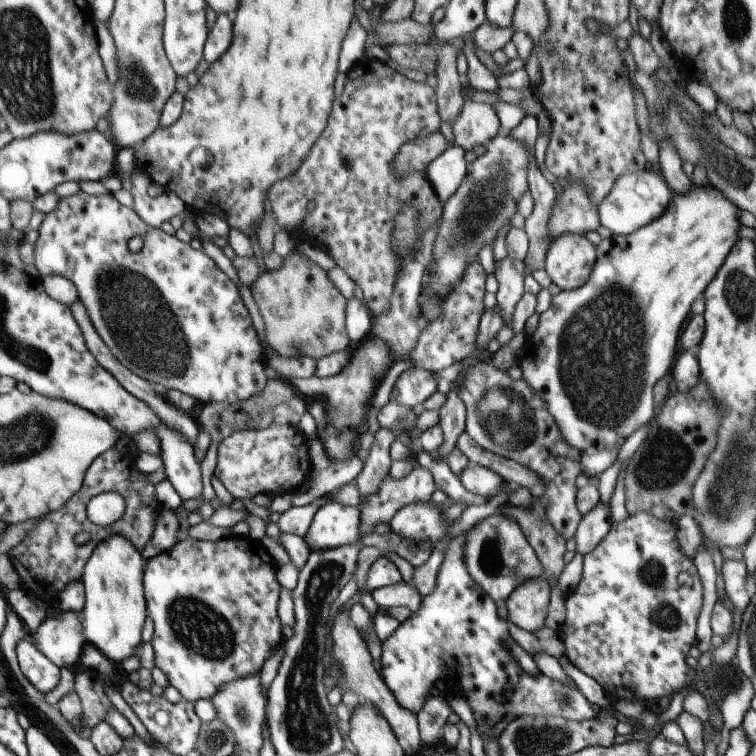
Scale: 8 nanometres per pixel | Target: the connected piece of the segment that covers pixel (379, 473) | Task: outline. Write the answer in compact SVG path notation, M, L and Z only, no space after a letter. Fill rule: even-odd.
M379 427L374 434L369 454L362 466L361 472L355 477L361 499L357 508L362 507L366 496L373 494L384 474L388 473L390 462L390 444L394 441L394 432L389 427Z

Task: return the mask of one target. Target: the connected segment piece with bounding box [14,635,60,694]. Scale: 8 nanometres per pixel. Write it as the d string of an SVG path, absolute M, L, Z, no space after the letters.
M29 635L19 640L14 648L19 672L35 690L45 694L56 684L60 675L59 667L49 662L31 642Z

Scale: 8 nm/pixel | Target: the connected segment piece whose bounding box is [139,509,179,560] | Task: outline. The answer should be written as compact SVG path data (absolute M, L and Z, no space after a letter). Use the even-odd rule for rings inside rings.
M162 509L155 517L151 538L147 540L139 552L145 560L171 548L178 541L179 520L175 512L177 509Z

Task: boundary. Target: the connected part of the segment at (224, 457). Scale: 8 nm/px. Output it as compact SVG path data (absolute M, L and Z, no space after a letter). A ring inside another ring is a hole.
M270 422L263 430L231 433L217 445L213 475L233 499L251 499L255 494L275 496L290 493L309 474L307 439L291 425Z

